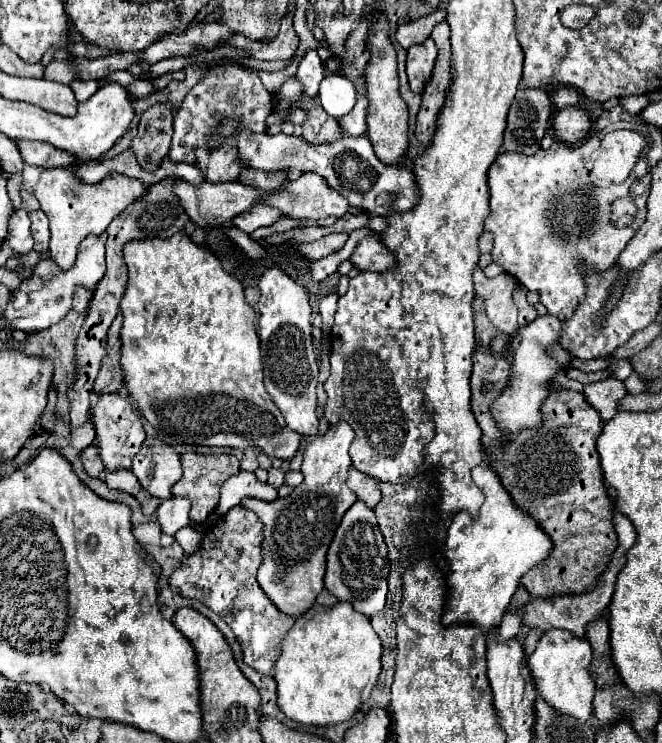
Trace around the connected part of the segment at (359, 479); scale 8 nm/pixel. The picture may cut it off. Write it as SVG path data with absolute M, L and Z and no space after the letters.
M351 468L349 470L349 478L347 478L347 486L357 494L357 498L361 502L365 502L369 508L375 508L377 502L381 500L381 490L375 478Z

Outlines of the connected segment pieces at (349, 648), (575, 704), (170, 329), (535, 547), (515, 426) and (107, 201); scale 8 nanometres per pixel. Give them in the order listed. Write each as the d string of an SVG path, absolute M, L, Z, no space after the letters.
M337 602L331 608L313 606L305 614L301 614L293 628L285 634L279 658L275 662L275 682L279 694L279 708L283 714L299 724L315 724L327 726L349 720L359 706L369 698L379 674L381 674L381 640L375 636L375 630L369 624L365 614L353 610L347 602Z
M549 630L541 636L535 652L529 656L531 678L535 680L535 688L539 696L555 708L555 712L563 716L573 716L577 720L587 722L593 712L593 692L595 684L589 674L589 662L593 658L593 650L585 638L575 638L565 630Z
M183 232L161 240L133 240L123 248L129 268L127 292L121 300L123 372L129 396L137 402L147 422L167 436L197 446L259 448L271 458L291 460L301 436L287 428L285 418L263 386L255 310L245 302L243 284L221 268L217 256L191 242Z
M487 460L473 470L473 482L485 494L485 502L477 520L473 520L467 512L459 512L447 530L445 558L449 564L449 598L445 602L443 624L451 626L463 622L491 632L491 628L497 628L507 612L507 606L519 588L521 576L543 562L553 544L549 536L537 528L539 524L513 504L509 492L503 488Z
M539 316L535 318L529 326L519 328L521 334L521 344L519 348L513 352L513 362L511 362L511 382L505 388L505 392L493 402L493 416L501 428L501 432L505 432L507 436L523 430L523 428L533 428L541 424L541 416L539 416L539 408L543 404L543 400L547 398L549 390L551 390L551 376L561 370L563 366L557 364L551 356L547 356L547 346L553 340L559 340L561 336L561 322L555 316Z
M69 168L45 170L39 176L33 194L51 222L51 246L49 246L51 260L61 270L69 270L75 262L79 242L89 234L103 234L109 222L137 198L145 196L147 190L149 186L145 186L141 180L127 178L121 174L109 174L99 184L85 184Z

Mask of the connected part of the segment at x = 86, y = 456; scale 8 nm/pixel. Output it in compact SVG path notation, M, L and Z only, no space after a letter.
M91 444L91 446L87 446L83 452L81 452L81 462L83 462L83 466L85 466L85 472L89 474L89 476L101 476L103 472L105 472L105 468L103 468L103 464L101 464L101 456L97 456L97 446L95 444Z

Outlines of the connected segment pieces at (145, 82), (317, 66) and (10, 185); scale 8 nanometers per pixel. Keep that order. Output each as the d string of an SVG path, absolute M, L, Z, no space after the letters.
M138 79L131 85L127 86L126 90L135 95L137 99L143 99L152 93L154 85L153 82L148 79Z
M307 50L307 54L303 56L303 60L299 64L299 70L297 70L297 80L303 84L303 94L307 94L309 98L315 98L323 76L325 74L323 74L321 58L317 56L315 50Z
M13 174L7 182L7 192L9 192L9 198L15 206L15 210L21 208L21 196L19 196L19 186L21 186L21 174Z

